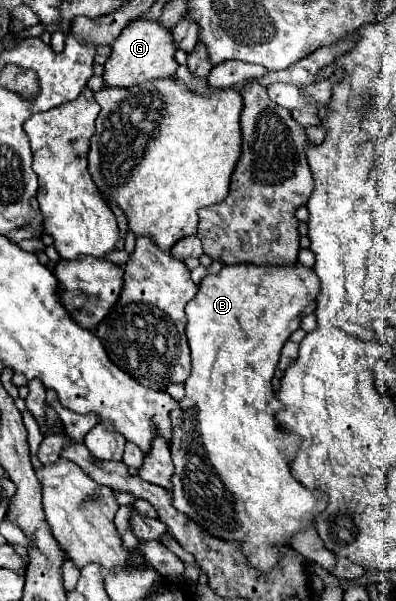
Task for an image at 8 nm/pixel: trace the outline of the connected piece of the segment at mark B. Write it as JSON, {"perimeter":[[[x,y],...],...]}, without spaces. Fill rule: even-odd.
{"perimeter":[[[236,264],[236,266],[224,266],[218,274],[208,274],[204,278],[204,286],[198,286],[198,294],[186,304],[186,336],[188,336],[188,344],[190,344],[190,352],[192,352],[192,374],[186,380],[186,396],[180,402],[180,414],[170,414],[172,418],[172,462],[176,466],[174,476],[170,478],[170,494],[172,494],[172,506],[176,510],[180,510],[182,514],[186,514],[188,518],[192,518],[198,526],[202,526],[210,536],[216,536],[220,540],[228,540],[234,542],[242,548],[244,556],[248,558],[248,564],[252,564],[256,570],[268,574],[274,570],[274,566],[280,562],[282,550],[290,548],[290,540],[308,528],[314,528],[314,518],[324,510],[326,506],[326,494],[322,490],[310,490],[304,488],[304,484],[300,484],[292,474],[290,474],[290,466],[288,460],[290,456],[296,452],[296,440],[284,432],[278,430],[278,422],[274,418],[276,412],[280,412],[284,408],[284,404],[276,398],[276,392],[272,388],[272,378],[274,372],[278,368],[280,362],[280,352],[282,346],[286,344],[286,340],[292,336],[294,330],[300,328],[300,322],[306,314],[316,310],[316,296],[320,292],[320,282],[318,276],[314,274],[314,270],[304,268],[302,264],[296,266],[270,266],[270,268],[262,268],[262,266],[254,266],[254,264]]]}

